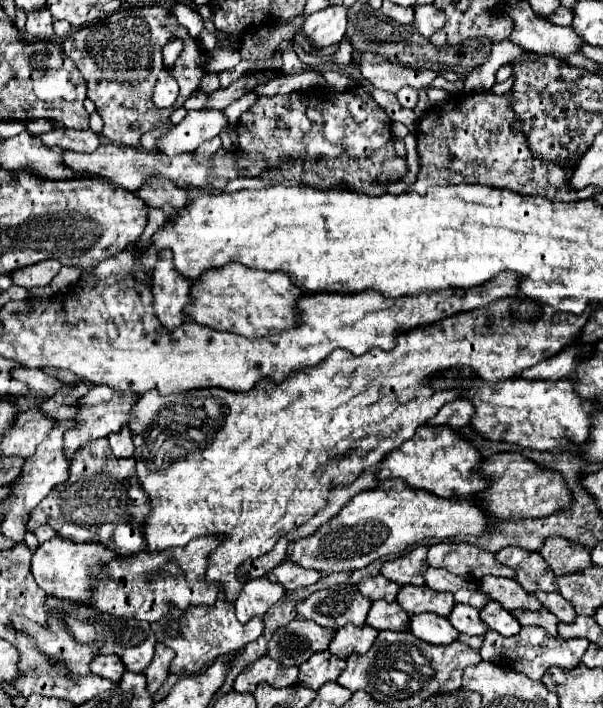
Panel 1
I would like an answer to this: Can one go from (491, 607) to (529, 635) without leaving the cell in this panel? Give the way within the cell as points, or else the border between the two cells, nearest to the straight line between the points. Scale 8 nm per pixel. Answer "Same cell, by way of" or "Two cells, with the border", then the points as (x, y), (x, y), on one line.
Two cells, with the border (489, 629), (499, 632), (502, 636), (510, 637), (518, 634), (518, 632), (521, 630), (521, 627)

